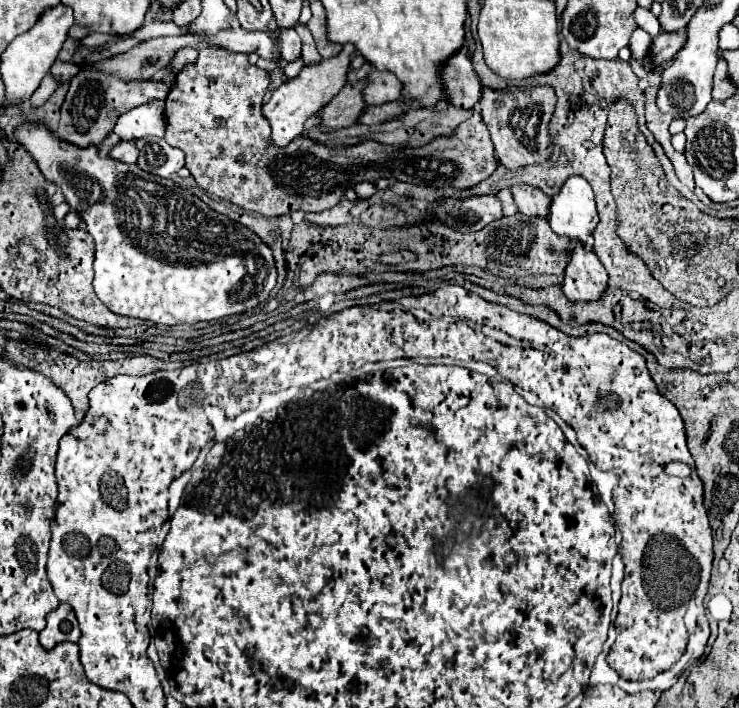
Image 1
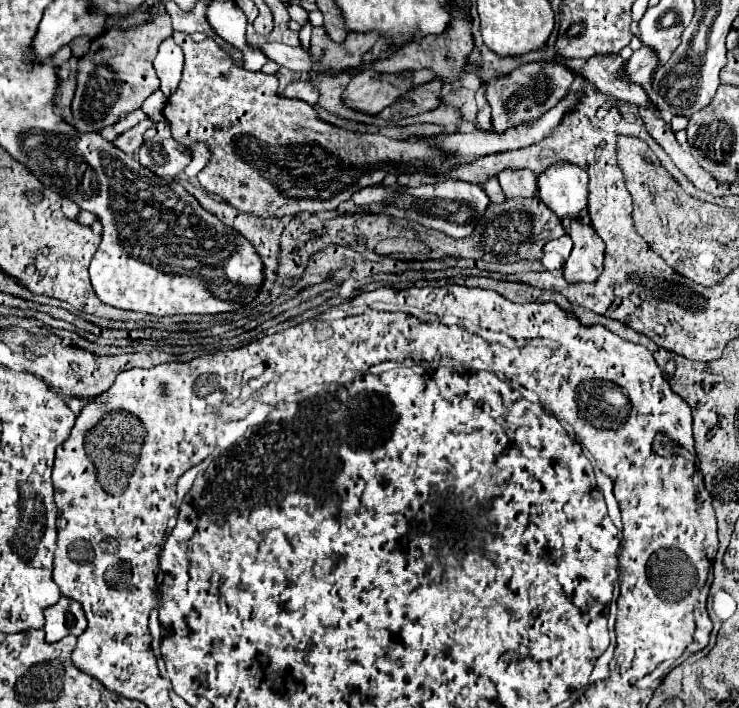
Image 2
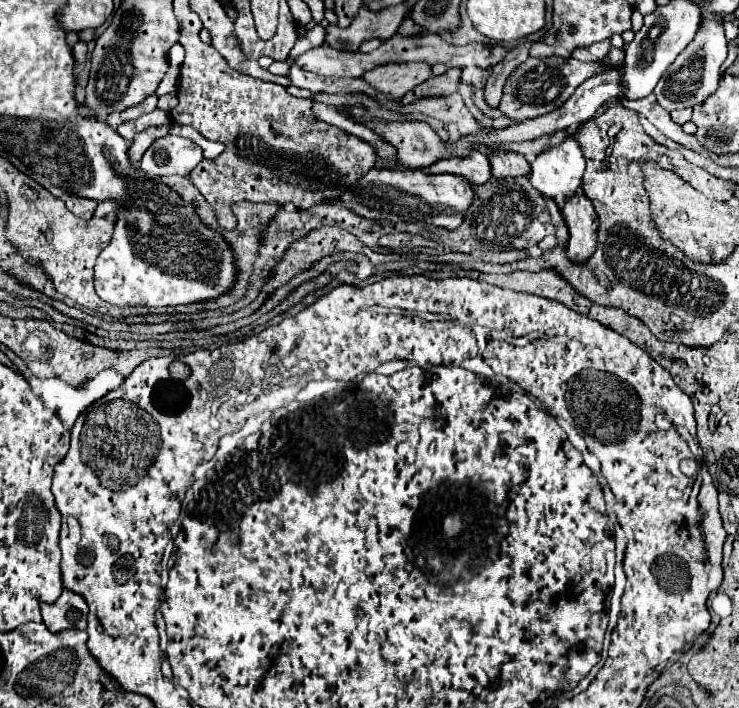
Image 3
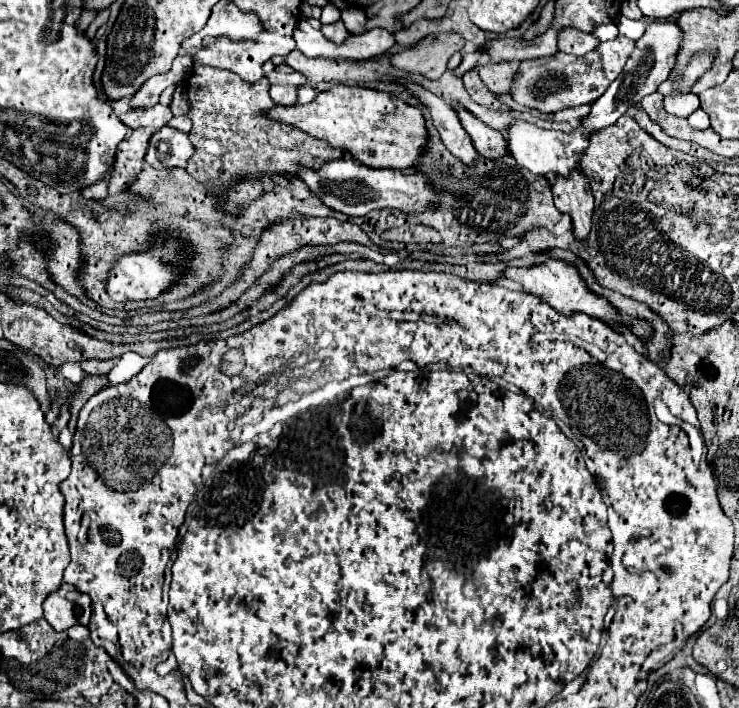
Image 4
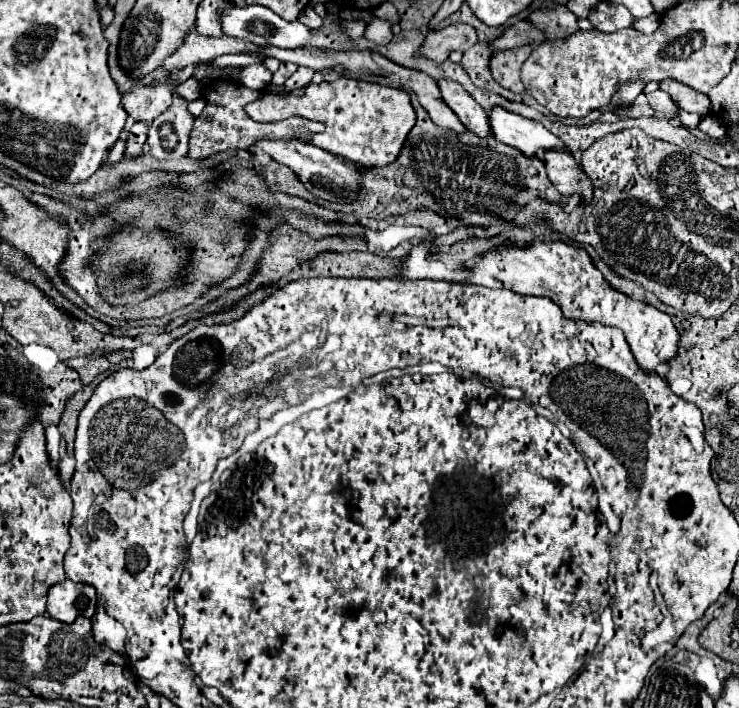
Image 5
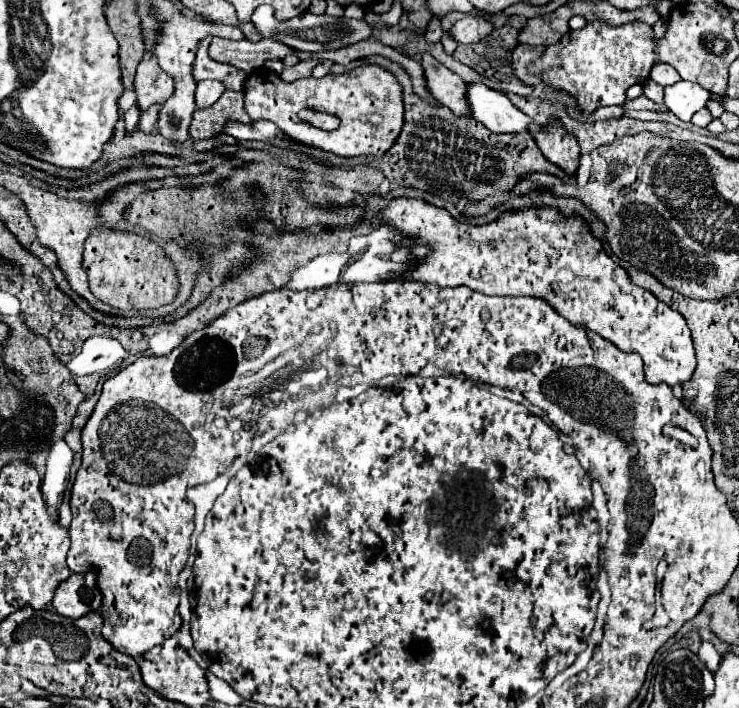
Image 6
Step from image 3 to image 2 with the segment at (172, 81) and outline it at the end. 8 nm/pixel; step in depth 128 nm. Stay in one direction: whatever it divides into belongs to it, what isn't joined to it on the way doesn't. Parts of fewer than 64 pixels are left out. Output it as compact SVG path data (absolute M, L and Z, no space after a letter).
M156 90L152 96L148 96L148 98L144 100L144 104L142 104L140 110L146 114L146 118L150 118L150 120L154 120L154 122L160 122L160 120L164 120L164 116L162 116L164 102L166 102L166 98L164 98L162 90Z

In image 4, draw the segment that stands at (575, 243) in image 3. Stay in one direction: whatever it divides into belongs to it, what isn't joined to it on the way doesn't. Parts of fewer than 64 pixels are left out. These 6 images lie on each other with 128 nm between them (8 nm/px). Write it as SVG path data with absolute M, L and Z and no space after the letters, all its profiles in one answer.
M574 170L568 178L556 178L552 186L554 204L562 214L570 214L572 232L576 240L586 240L592 228L592 212L594 212L594 196L588 184L588 178Z

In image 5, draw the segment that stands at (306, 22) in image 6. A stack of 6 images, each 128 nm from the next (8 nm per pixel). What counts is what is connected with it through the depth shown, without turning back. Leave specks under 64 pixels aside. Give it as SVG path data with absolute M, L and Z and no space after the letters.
M228 2L224 6L224 10L220 12L220 24L222 24L224 36L240 38L240 40L246 40L246 42L252 42L252 44L258 44L258 46L278 46L278 48L286 48L286 50L300 48L308 38L314 36L314 30L306 28L302 22L298 22L298 20L296 22L286 22L266 6L240 8L240 6L232 6Z

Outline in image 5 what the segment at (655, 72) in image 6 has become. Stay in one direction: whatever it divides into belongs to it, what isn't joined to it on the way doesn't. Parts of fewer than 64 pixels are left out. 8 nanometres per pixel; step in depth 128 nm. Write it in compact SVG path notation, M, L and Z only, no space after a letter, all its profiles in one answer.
M664 80L664 82L660 82L660 88L664 92L668 92L670 98L684 112L696 112L696 114L708 114L710 112L710 100L708 100L708 96L696 92L694 88L688 88L686 84L680 84L676 80Z

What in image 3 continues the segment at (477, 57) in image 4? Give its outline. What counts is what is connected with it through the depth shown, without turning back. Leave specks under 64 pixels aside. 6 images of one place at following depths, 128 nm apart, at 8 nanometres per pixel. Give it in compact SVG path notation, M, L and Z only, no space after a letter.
M450 68L442 76L434 76L428 82L416 86L410 94L406 94L400 104L410 104L416 98L432 98L432 96L452 96L458 90L460 82L460 70Z

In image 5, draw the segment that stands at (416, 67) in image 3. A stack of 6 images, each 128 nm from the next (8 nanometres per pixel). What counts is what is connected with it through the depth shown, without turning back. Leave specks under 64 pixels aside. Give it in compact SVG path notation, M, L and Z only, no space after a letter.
M452 24L440 28L436 32L428 32L424 44L420 46L418 56L424 56L434 62L444 62L450 52L462 50L466 52L476 44L476 30L468 24Z

